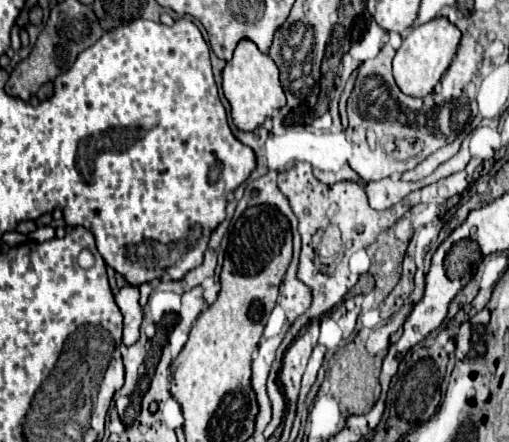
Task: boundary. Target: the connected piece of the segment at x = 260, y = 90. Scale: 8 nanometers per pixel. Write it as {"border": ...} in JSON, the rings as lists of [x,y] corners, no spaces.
{"border":[[[252,41],[238,43],[234,57],[226,63],[222,71],[222,91],[232,105],[232,119],[240,131],[254,131],[274,113],[274,109],[286,105],[286,95],[282,91],[274,61],[270,59],[270,55],[262,53]]]}

